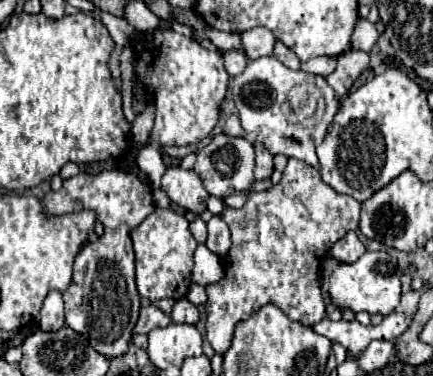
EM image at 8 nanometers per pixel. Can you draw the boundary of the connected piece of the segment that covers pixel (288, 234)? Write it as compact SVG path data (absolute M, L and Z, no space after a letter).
M295 158L289 160L283 170L283 178L277 186L267 192L251 192L245 206L239 210L225 208L223 220L231 230L233 246L229 254L223 258L225 276L217 284L207 286L207 338L217 354L225 354L231 346L233 328L239 320L249 318L251 312L259 310L265 304L277 304L291 320L297 320L305 326L313 326L327 318L325 302L321 296L319 284L319 266L323 256L331 250L331 246L343 238L347 232L355 230L359 224L359 208L361 204L351 196L337 194L331 186L327 186L321 174L305 162Z

